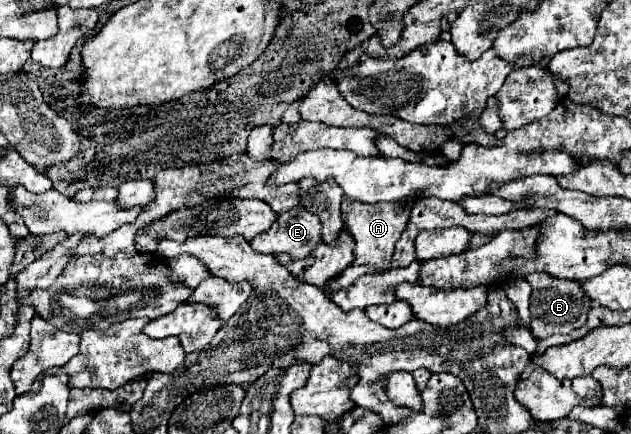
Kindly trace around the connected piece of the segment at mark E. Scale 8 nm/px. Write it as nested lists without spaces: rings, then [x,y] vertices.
[[[303,204],[283,212],[267,232],[251,240],[255,252],[273,256],[287,252],[293,258],[309,256],[317,244],[321,244],[321,220],[317,214],[305,210]]]

